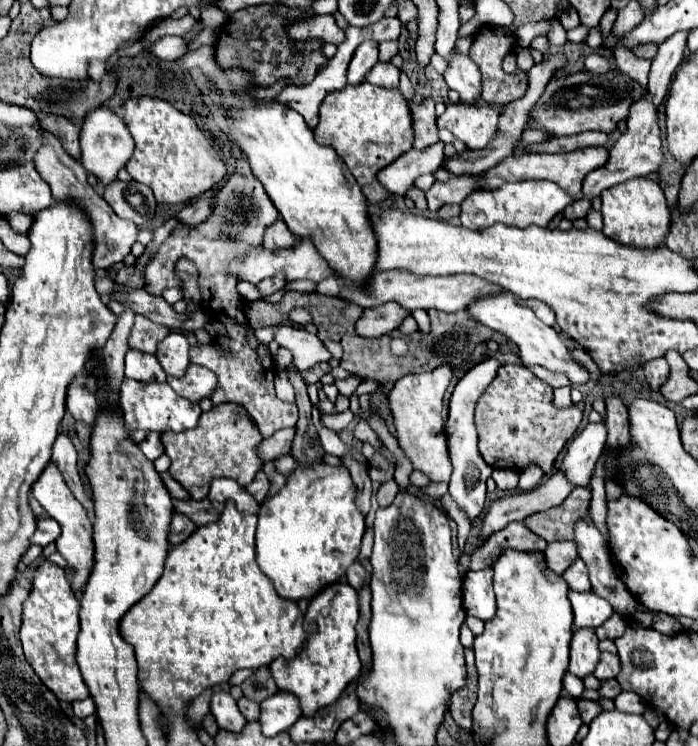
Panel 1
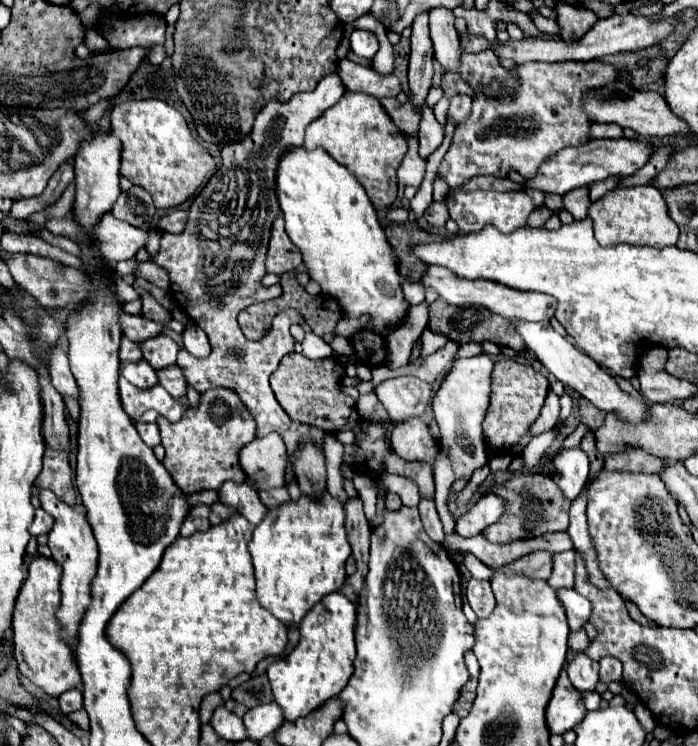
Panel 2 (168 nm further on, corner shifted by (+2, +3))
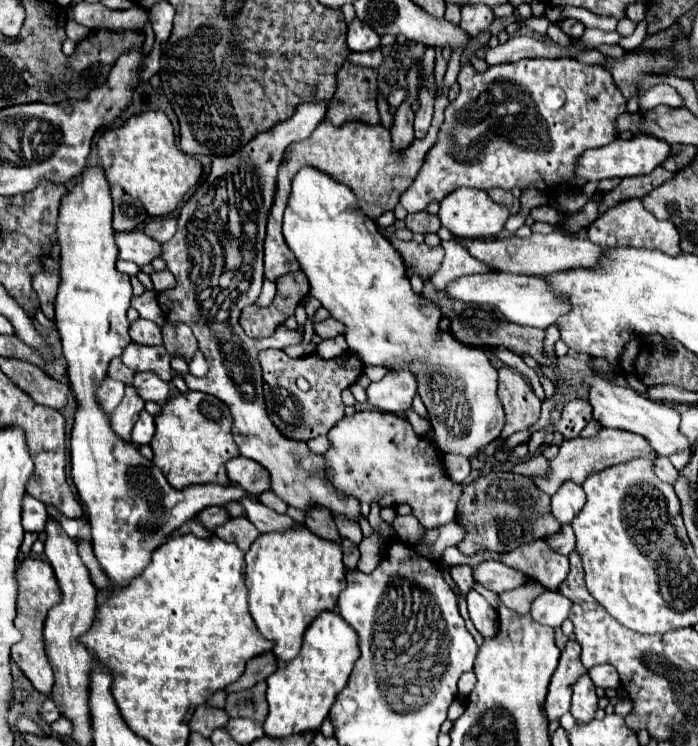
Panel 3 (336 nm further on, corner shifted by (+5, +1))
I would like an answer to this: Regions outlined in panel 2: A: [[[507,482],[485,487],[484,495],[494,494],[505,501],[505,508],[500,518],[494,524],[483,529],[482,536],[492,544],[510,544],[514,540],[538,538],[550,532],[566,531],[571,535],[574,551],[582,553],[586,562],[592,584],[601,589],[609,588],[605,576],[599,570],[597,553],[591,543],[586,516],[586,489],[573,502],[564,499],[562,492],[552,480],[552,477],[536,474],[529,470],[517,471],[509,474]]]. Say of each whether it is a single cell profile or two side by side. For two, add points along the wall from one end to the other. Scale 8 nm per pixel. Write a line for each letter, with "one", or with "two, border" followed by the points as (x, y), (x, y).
A: two, border (571, 502), (567, 514), (567, 530)

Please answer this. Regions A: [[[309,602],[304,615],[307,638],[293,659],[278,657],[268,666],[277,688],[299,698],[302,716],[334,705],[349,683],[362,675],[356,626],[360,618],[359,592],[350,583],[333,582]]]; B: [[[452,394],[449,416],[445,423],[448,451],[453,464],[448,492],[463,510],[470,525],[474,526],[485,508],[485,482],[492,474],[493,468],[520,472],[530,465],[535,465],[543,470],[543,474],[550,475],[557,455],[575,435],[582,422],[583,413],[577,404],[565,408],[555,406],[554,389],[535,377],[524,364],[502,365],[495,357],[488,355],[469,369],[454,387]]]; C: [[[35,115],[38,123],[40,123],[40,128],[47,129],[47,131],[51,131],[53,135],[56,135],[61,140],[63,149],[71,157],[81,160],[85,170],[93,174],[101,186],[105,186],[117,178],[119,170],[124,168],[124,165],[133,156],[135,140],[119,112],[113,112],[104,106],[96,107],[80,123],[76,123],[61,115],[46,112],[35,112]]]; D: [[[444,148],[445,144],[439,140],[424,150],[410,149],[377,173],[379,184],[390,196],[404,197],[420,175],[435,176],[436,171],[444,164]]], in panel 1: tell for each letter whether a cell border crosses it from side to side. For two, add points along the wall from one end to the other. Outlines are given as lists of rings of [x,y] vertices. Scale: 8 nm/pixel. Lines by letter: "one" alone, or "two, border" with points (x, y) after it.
A: one
B: two, border (501, 364), (473, 409), (477, 449), (492, 468)
C: two, border (79, 123), (78, 140), (81, 159)
D: one

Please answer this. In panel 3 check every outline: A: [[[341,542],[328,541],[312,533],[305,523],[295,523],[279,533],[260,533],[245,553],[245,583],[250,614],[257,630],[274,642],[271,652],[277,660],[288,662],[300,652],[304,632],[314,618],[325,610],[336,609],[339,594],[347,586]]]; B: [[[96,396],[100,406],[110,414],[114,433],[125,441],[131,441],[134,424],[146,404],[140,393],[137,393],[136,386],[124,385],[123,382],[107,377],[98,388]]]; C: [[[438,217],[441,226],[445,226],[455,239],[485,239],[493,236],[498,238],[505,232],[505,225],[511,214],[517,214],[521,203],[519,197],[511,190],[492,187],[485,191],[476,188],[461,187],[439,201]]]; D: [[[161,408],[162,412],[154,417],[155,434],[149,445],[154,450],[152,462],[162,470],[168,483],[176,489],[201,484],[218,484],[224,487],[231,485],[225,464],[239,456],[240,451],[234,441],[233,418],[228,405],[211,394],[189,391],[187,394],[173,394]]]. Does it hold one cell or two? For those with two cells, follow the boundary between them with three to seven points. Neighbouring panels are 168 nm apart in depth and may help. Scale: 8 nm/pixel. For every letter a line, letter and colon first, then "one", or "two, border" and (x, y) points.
A: one
B: two, border (125, 385), (124, 395), (111, 412), (111, 415)
C: two, border (487, 191), (496, 202), (502, 203), (511, 213)
D: one

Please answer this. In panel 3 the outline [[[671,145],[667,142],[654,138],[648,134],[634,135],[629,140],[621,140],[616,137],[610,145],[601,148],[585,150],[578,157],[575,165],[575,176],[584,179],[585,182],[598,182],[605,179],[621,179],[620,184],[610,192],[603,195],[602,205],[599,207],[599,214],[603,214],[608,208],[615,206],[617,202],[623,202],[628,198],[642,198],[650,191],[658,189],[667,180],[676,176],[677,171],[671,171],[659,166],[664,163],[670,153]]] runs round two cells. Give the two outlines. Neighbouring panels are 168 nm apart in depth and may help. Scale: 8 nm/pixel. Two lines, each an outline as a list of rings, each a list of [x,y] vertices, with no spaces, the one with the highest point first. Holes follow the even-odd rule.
[[[648,134],[634,135],[629,140],[616,137],[610,145],[585,150],[578,157],[575,176],[585,182],[598,182],[605,179],[624,179],[626,177],[650,174],[670,153],[671,145]]]
[[[659,165],[650,174],[631,176],[621,179],[620,184],[610,192],[603,195],[602,205],[599,207],[599,214],[603,214],[608,208],[615,206],[617,202],[623,202],[628,198],[642,198],[650,191],[658,189],[667,180],[676,176],[677,171],[671,171]]]

